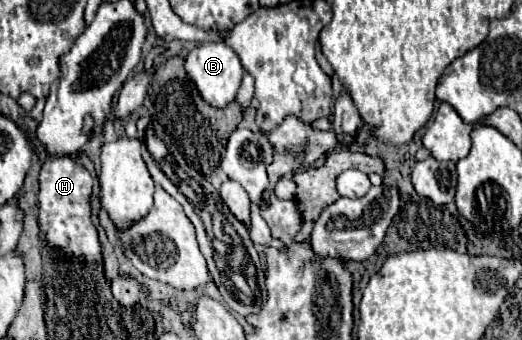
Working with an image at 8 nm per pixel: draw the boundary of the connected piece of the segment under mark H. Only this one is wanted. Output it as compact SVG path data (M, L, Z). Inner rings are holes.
M53 158L43 164L39 176L39 228L47 242L63 256L103 262L97 230L91 224L89 196L93 188L91 174L71 158Z

